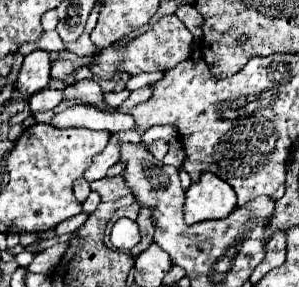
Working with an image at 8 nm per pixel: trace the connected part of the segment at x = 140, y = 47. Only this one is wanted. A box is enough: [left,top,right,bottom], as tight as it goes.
[90,16,193,80]

